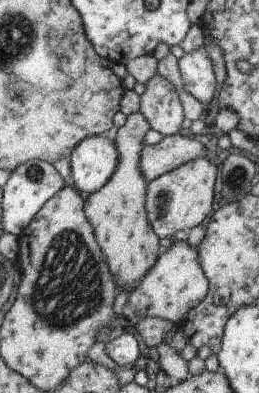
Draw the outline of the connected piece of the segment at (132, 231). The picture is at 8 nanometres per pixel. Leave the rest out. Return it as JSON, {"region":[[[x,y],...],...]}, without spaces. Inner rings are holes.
{"region":[[[143,112],[133,113],[119,127],[115,143],[119,147],[119,167],[111,181],[103,189],[89,194],[86,199],[87,217],[93,225],[95,237],[102,247],[105,261],[115,277],[120,289],[125,289],[130,296],[135,287],[145,279],[145,275],[159,261],[159,235],[149,223],[147,215],[147,187],[150,181],[141,171],[141,153],[145,149],[145,137],[152,129],[150,120]],[[138,282],[138,284],[137,284]]]}

